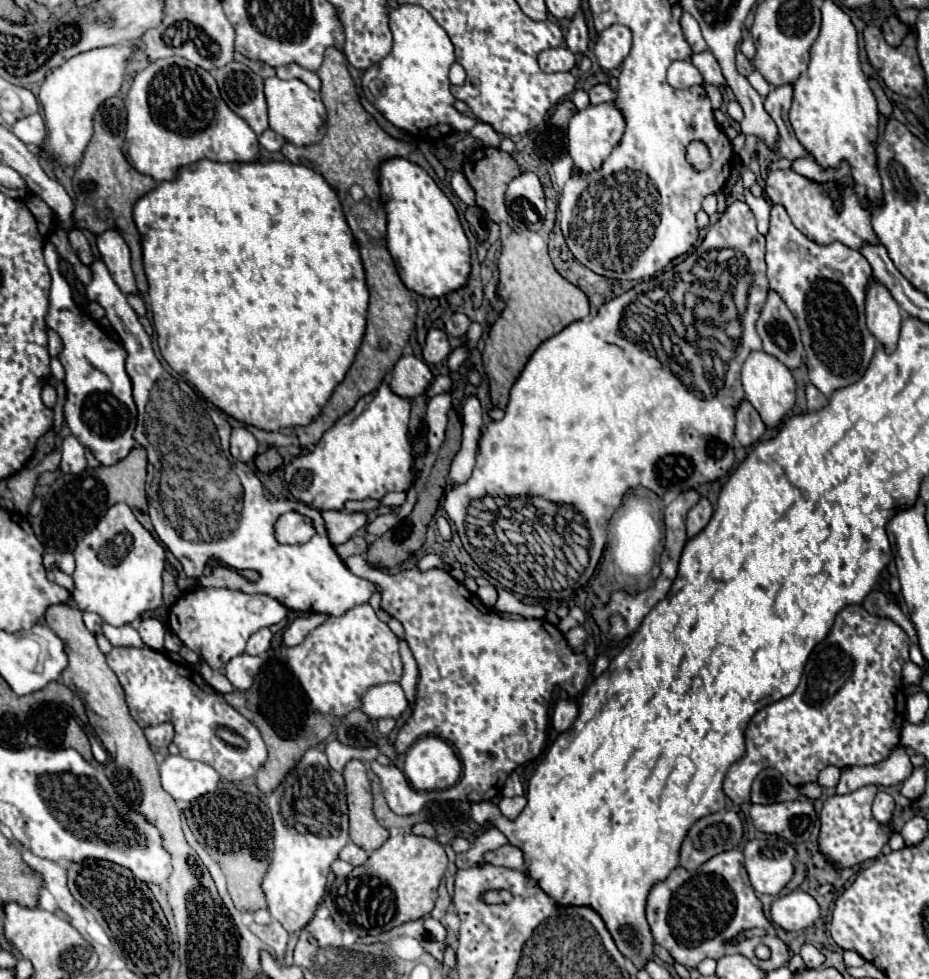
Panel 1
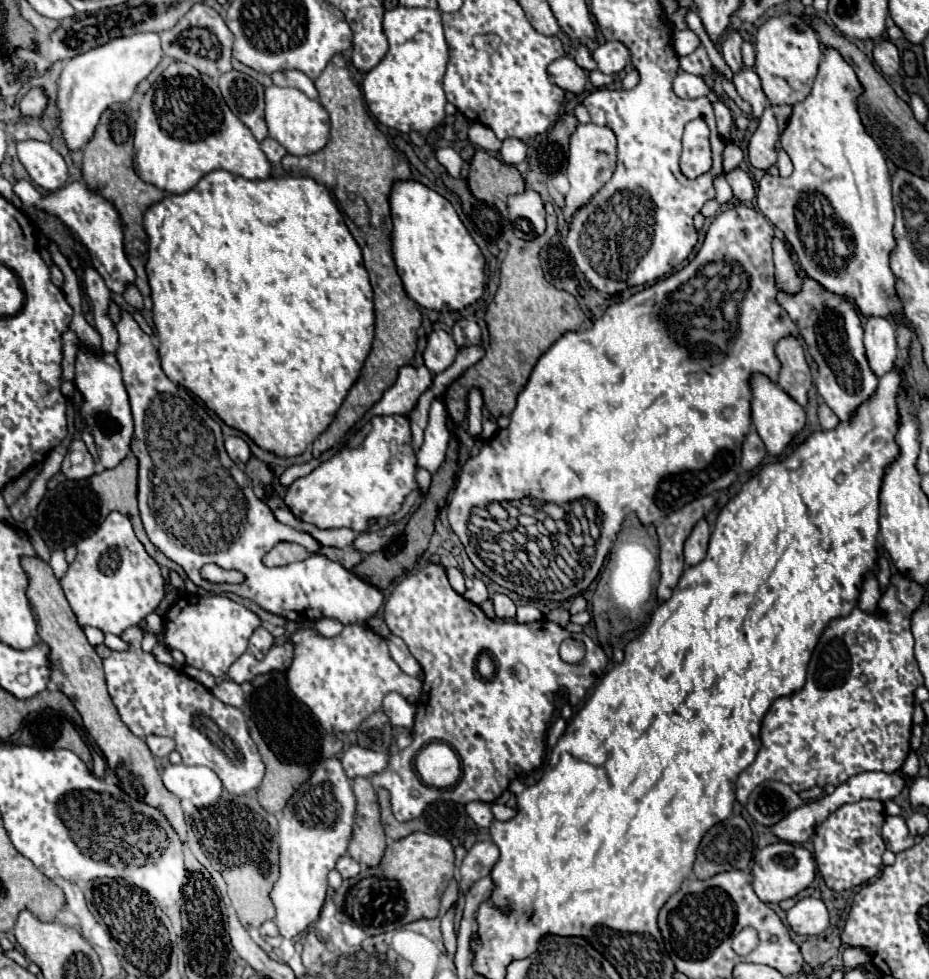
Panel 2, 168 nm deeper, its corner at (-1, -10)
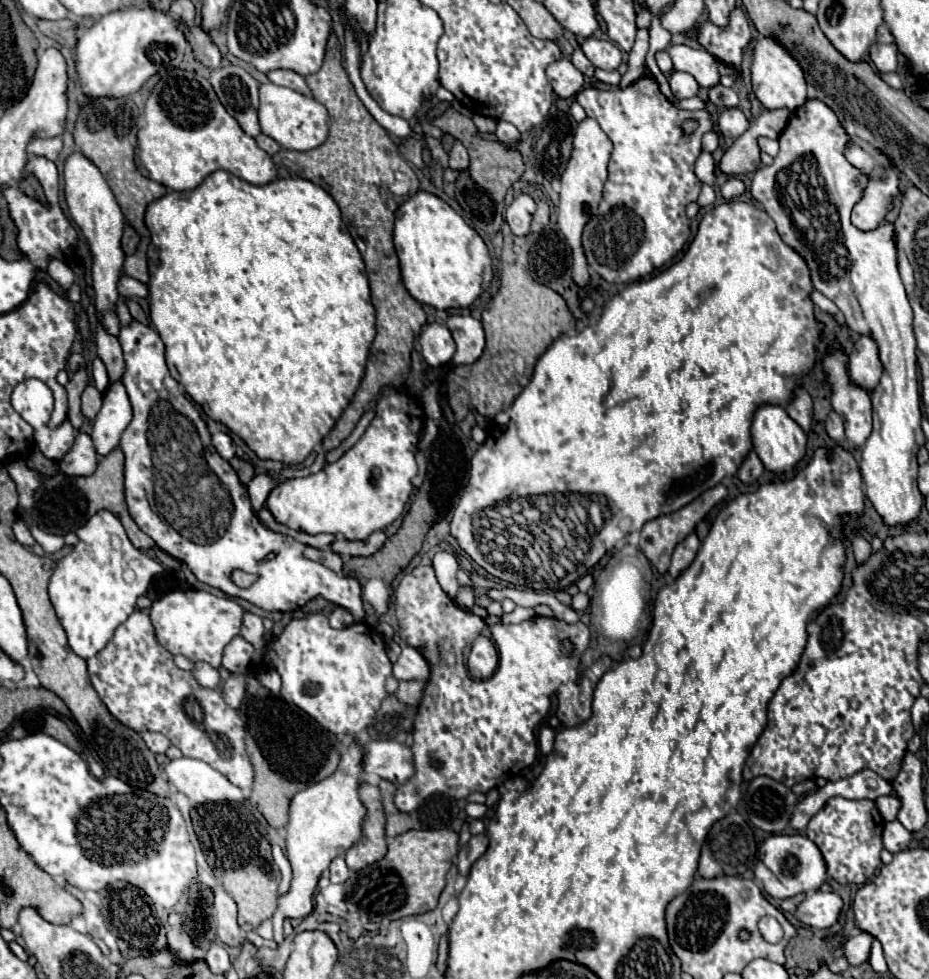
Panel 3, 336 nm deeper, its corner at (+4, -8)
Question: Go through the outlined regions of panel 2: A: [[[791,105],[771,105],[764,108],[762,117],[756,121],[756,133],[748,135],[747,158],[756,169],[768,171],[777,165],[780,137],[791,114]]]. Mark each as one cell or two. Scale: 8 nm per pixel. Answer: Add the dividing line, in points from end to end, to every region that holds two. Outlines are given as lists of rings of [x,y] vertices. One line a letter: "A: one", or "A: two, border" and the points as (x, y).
A: one

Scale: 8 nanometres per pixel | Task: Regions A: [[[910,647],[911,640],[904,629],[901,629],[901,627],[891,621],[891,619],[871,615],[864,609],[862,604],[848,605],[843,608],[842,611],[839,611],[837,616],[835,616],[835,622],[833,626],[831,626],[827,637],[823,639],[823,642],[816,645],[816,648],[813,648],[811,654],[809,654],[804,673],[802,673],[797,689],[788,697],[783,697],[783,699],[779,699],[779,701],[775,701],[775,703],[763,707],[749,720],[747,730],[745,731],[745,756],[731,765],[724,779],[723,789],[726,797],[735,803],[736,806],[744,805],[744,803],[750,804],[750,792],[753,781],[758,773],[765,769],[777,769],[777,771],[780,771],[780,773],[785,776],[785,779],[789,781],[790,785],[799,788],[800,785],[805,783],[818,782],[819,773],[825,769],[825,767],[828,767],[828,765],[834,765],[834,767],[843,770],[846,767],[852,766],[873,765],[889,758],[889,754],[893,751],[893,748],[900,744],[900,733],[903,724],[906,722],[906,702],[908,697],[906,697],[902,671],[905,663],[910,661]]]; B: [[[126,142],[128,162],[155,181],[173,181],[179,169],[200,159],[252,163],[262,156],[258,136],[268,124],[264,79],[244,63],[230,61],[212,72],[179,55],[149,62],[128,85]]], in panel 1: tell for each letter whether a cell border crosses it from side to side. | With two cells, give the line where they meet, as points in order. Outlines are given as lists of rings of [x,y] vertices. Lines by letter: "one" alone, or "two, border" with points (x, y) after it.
A: one
B: two, border (212, 72), (211, 75), (216, 80), (221, 98), (248, 124), (257, 136)

